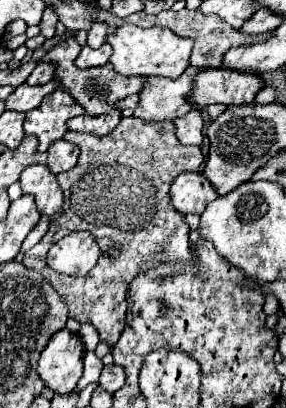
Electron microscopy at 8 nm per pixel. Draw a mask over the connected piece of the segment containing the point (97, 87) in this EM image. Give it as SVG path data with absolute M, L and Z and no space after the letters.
M69 37L69 39L61 41L55 49L51 49L41 61L55 63L55 67L57 67L55 79L61 83L61 89L67 91L69 95L73 95L73 99L77 99L77 103L91 115L101 115L105 111L117 109L113 103L117 103L119 99L125 99L127 95L133 95L133 93L141 91L141 83L145 83L145 79L141 79L137 75L117 73L111 63L101 65L101 67L91 67L91 69L77 69L75 67L77 55L79 55L79 45L73 37Z

